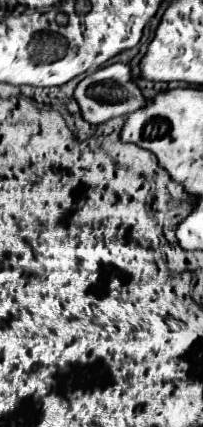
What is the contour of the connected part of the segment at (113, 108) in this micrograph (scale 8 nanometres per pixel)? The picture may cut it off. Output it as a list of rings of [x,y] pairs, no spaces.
[[[124,63],[106,65],[106,67],[100,67],[98,71],[86,75],[78,83],[78,87],[74,91],[74,99],[76,99],[76,103],[78,103],[80,111],[82,111],[82,117],[92,125],[100,125],[100,123],[104,123],[108,119],[128,115],[128,113],[140,109],[146,103],[140,89],[136,87],[136,83],[130,77],[130,67],[124,65]]]

